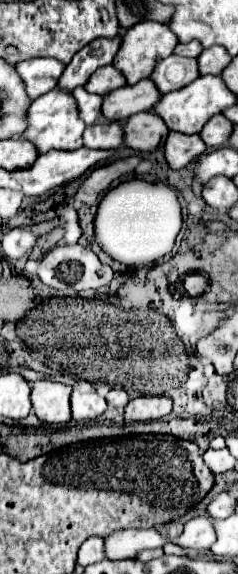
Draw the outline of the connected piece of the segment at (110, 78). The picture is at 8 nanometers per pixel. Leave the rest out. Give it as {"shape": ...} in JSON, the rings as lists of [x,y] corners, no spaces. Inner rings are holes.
{"shape":[[[105,65],[105,67],[97,69],[97,71],[91,75],[91,79],[87,81],[85,89],[87,89],[89,93],[107,95],[107,93],[111,93],[113,89],[119,89],[119,87],[123,87],[123,85],[127,85],[125,75],[123,75],[119,69],[115,69],[113,65]]]}

